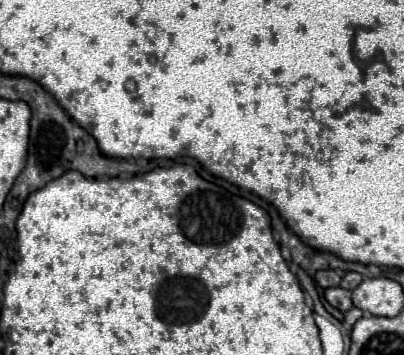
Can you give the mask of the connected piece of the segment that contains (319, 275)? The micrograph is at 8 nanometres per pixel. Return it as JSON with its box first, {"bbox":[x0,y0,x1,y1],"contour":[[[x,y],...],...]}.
{"bbox":[314,270,340,288],"contour":[[[320,270],[316,272],[314,281],[322,288],[336,287],[340,284],[340,274],[336,270]]]}

